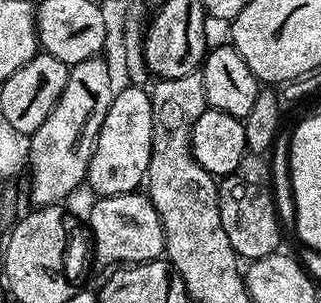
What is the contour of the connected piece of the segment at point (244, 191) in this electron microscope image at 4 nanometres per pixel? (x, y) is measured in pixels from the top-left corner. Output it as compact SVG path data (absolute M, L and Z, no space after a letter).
M236 173L218 180L221 229L225 229L229 245L233 245L240 260L269 257L280 250L281 224L279 214L275 211L275 196L266 186L263 188L261 184L251 179L242 179L241 176Z

